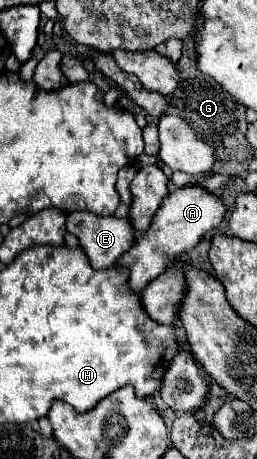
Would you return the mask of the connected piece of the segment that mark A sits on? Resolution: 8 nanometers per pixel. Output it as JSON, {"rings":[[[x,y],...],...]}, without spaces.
{"rings":[[[184,185],[176,191],[170,191],[162,201],[148,231],[118,259],[116,267],[128,267],[130,269],[128,285],[134,291],[142,291],[152,279],[166,271],[176,257],[194,249],[210,229],[216,229],[222,223],[224,215],[226,215],[224,201],[218,195],[206,191],[204,187]]]}

